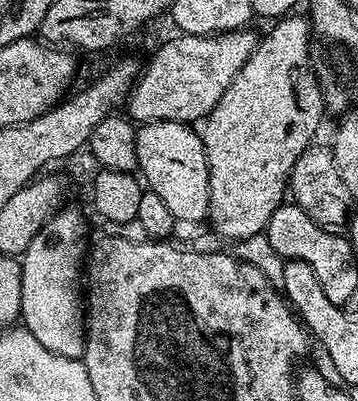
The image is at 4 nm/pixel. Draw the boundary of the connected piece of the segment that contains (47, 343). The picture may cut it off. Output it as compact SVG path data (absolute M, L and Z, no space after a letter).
M68 205L62 206L53 216L46 221L43 229L39 229L39 233L35 233L35 237L31 241L31 245L27 245L24 255L20 256L21 268L23 269L23 305L21 306L20 322L26 331L29 331L39 340L44 347L51 349L51 353L59 353L63 357L71 357L72 359L81 359L85 353L85 333L87 330L87 303L83 298L83 268L87 263L87 248L91 243L91 227L85 224L85 219L73 207Z

